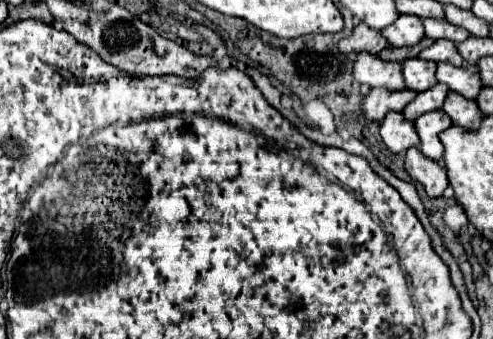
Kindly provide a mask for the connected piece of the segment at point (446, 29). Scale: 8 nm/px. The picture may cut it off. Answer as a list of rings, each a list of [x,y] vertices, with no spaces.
[[[424,19],[424,27],[426,27],[426,35],[430,35],[432,39],[450,39],[454,43],[460,43],[470,37],[466,29],[460,29],[448,23],[446,19]]]

